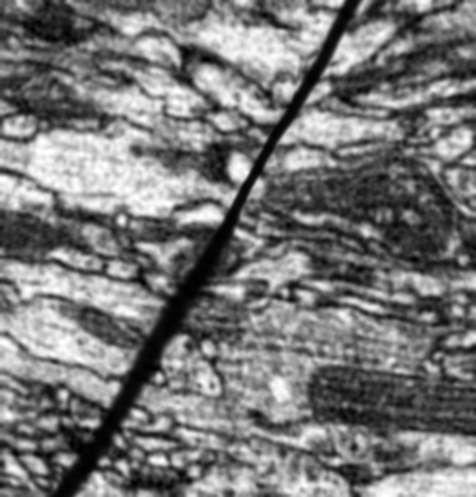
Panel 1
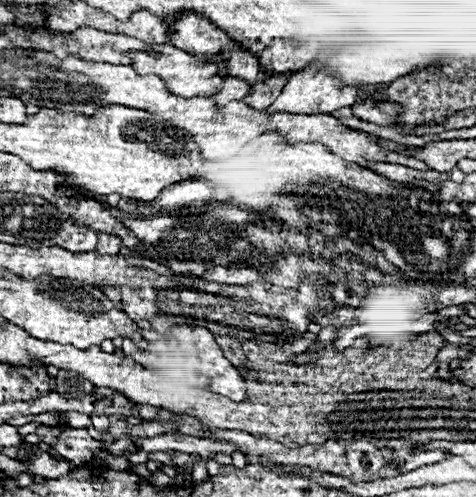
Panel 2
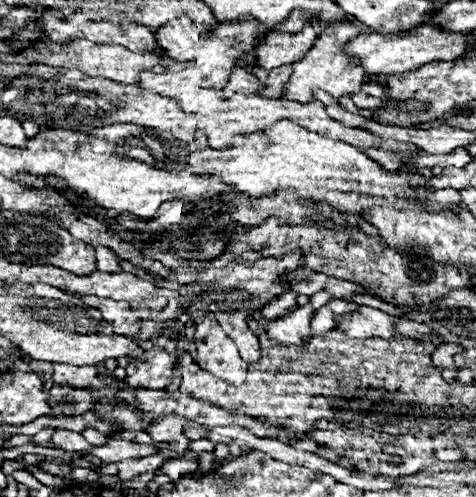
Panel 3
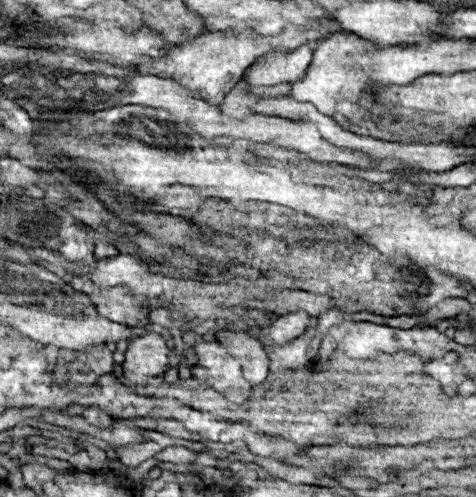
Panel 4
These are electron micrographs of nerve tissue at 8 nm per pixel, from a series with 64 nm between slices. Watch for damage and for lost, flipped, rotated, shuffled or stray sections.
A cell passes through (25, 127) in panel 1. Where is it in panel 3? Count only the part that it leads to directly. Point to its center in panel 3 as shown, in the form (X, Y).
(7, 131)

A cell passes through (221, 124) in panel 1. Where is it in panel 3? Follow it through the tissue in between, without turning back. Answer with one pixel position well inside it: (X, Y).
(240, 82)

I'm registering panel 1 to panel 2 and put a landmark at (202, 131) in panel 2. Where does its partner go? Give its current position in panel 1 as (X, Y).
(209, 157)

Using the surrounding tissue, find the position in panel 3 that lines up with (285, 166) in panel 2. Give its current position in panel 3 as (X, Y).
(300, 158)

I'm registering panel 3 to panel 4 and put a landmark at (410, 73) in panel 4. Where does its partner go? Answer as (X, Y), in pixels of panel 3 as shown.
(412, 62)

